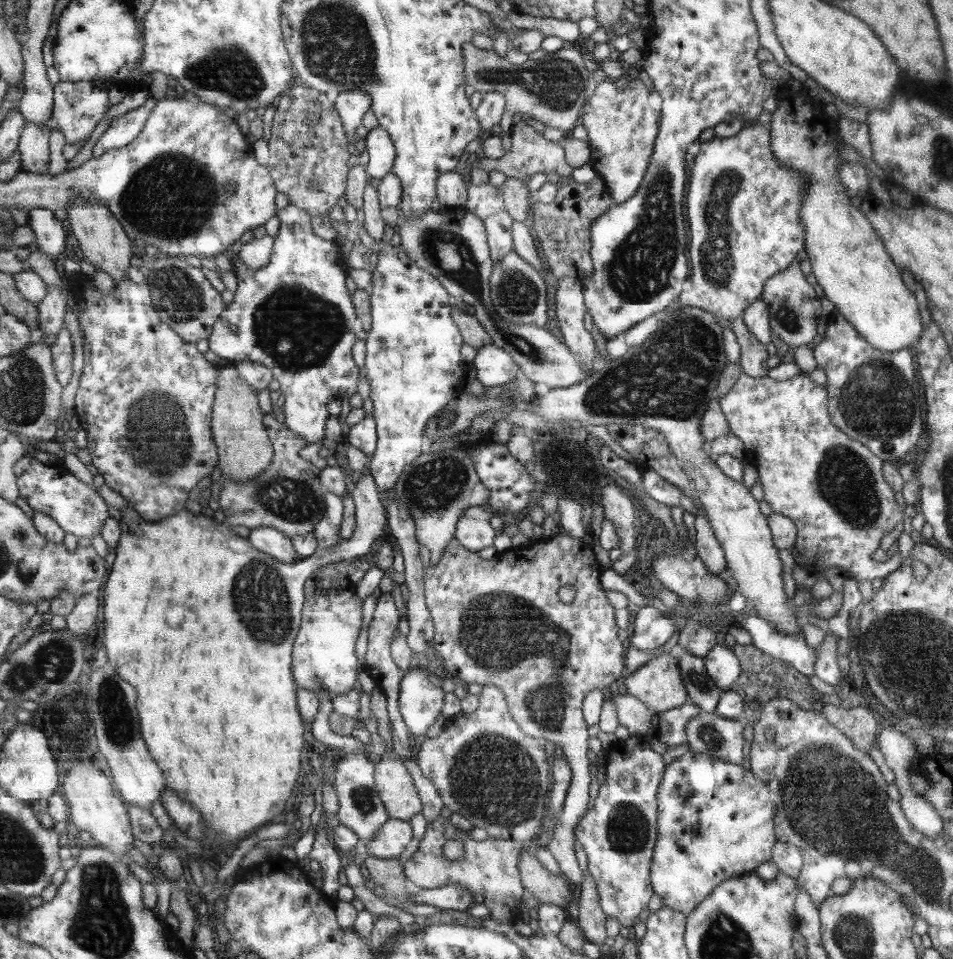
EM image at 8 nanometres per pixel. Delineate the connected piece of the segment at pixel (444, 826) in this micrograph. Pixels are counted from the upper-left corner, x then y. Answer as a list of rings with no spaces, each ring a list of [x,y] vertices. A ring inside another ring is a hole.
[[[438,816],[432,822],[427,822],[426,834],[412,859],[402,865],[403,872],[406,878],[418,889],[435,889],[454,884],[468,889],[473,894],[472,906],[474,906],[475,902],[477,904],[485,904],[490,911],[490,918],[498,921],[498,923],[508,925],[510,920],[512,920],[512,916],[514,916],[512,910],[514,910],[516,902],[522,900],[520,896],[522,896],[522,892],[526,892],[522,888],[523,882],[520,882],[520,874],[518,874],[518,856],[521,856],[521,850],[514,848],[512,841],[507,839],[492,838],[490,836],[484,842],[476,842],[473,839],[470,831],[462,831],[448,818]],[[450,840],[460,842],[463,845],[462,857],[457,862],[450,862],[443,856],[443,847]]]

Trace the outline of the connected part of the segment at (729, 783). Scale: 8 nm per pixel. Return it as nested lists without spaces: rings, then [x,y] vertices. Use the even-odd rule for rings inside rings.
[[[692,751],[680,756],[676,760],[671,760],[664,770],[664,775],[658,790],[658,828],[657,842],[655,845],[655,855],[651,864],[651,885],[655,893],[662,898],[662,902],[672,909],[680,911],[682,914],[690,914],[703,904],[704,899],[715,892],[720,884],[730,877],[740,877],[754,872],[764,862],[770,860],[772,846],[776,845],[774,806],[770,802],[770,790],[766,782],[753,776],[750,770],[745,770],[742,765],[719,760],[711,755],[694,753]]]

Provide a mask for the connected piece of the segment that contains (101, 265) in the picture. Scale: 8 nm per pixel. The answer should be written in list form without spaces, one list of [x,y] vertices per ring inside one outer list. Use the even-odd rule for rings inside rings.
[[[76,198],[72,208],[68,210],[68,219],[71,222],[73,234],[79,241],[84,252],[85,260],[94,265],[97,270],[109,273],[118,284],[126,280],[126,270],[130,268],[132,258],[132,244],[126,236],[123,222],[116,218],[110,206],[104,206],[102,202],[88,202],[86,198]]]

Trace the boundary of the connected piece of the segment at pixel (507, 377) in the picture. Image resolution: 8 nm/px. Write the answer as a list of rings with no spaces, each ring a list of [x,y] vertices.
[[[493,344],[482,347],[476,353],[471,368],[476,370],[478,381],[485,387],[500,388],[521,375],[512,356]]]

